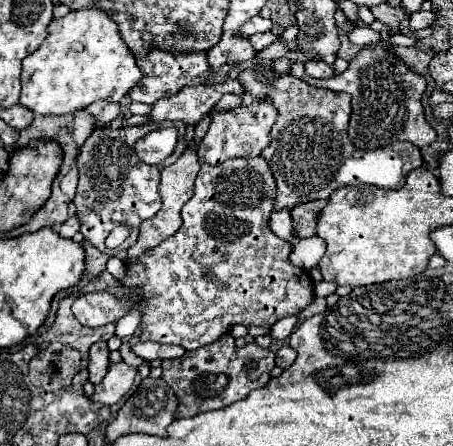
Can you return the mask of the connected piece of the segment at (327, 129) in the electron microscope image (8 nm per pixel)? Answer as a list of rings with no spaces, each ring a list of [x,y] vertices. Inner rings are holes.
[[[249,66],[239,72],[237,80],[251,96],[269,96],[279,110],[279,118],[271,130],[271,144],[261,152],[269,166],[273,166],[273,176],[277,178],[275,208],[293,208],[305,202],[305,198],[329,198],[343,186],[373,184],[379,188],[397,190],[405,184],[405,178],[411,170],[423,166],[419,148],[407,142],[395,142],[393,146],[373,152],[357,150],[347,138],[347,124],[351,116],[349,94],[313,88],[295,76],[275,78],[271,68],[265,66]],[[257,70],[261,70],[267,82],[257,78]]]

